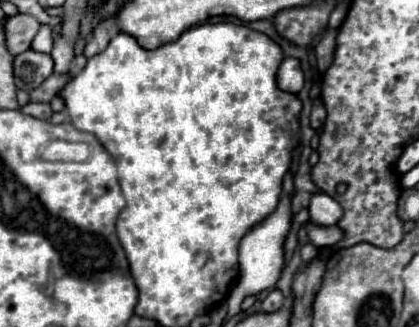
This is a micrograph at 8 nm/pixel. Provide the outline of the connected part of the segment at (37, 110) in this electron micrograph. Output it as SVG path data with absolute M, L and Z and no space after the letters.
M28 103L26 107L22 107L22 111L36 117L36 119L50 119L52 117L52 109L48 103Z

